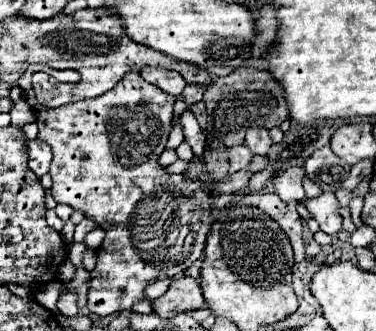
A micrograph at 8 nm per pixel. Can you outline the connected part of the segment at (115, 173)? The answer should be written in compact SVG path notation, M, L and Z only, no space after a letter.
M30 65L28 71L20 77L20 81L16 83L24 95L26 95L26 101L32 105L32 109L36 111L36 123L38 123L38 139L46 141L50 147L52 147L52 153L54 153L54 159L52 159L52 165L50 165L50 175L54 179L54 185L52 185L52 197L56 203L66 203L78 211L84 213L84 217L92 219L98 227L102 227L106 231L106 237L102 241L102 245L98 247L98 265L96 269L90 273L92 279L90 279L90 291L88 291L88 309L90 313L94 315L112 315L112 313L120 313L120 311L128 311L138 299L142 299L142 293L146 289L148 283L152 281L158 281L158 279L172 279L176 277L178 273L184 273L202 253L204 249L204 241L206 241L206 235L210 231L210 225L212 225L212 191L208 189L206 183L200 183L200 181L192 181L192 179L186 179L184 175L172 175L168 173L166 167L160 167L158 159L162 155L162 151L166 149L166 141L168 141L168 135L170 135L170 129L172 129L172 119L174 119L174 97L168 97L168 93L156 89L154 85L146 83L140 73L134 73L130 71L114 89L106 91L104 95L100 97L94 97L94 99L84 99L84 101L76 101L76 103L68 103L64 107L56 107L56 109L50 109L50 107L44 107L36 101L34 97L34 91L32 91L32 75L36 71L44 71L44 73L50 73L54 75L56 79L64 79L64 81L80 81L80 75L72 69L66 69L66 71L56 71L52 67L46 67L46 65Z

